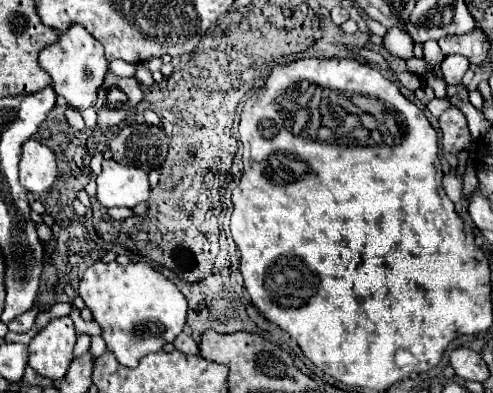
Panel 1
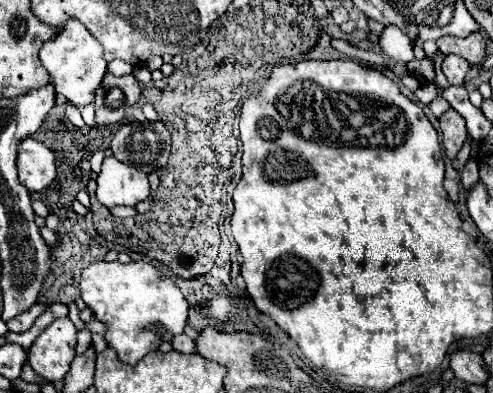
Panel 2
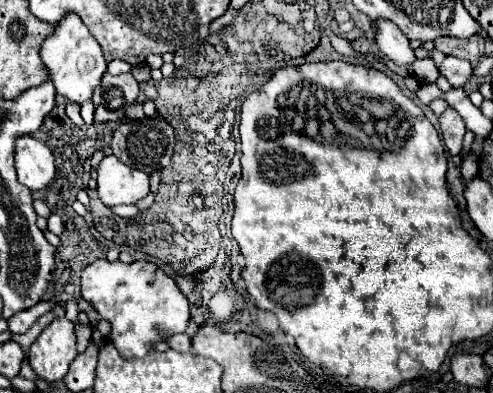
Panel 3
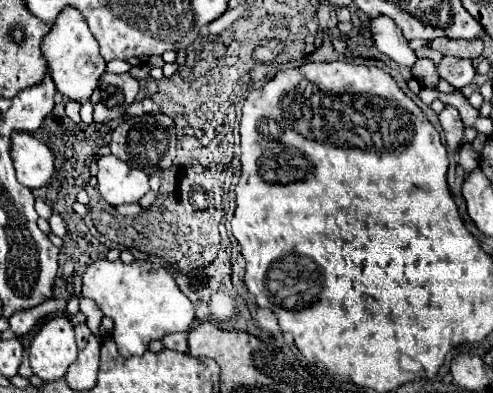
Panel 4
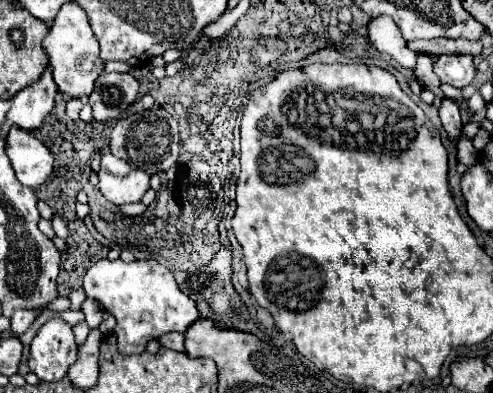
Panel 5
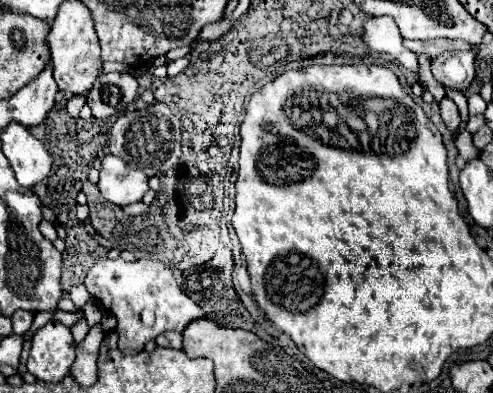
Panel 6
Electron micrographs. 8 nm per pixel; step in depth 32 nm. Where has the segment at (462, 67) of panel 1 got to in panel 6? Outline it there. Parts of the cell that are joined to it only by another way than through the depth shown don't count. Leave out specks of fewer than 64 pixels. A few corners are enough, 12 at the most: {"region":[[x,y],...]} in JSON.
{"region":[[444,52],[432,60],[442,86],[464,90],[474,80],[472,52]]}

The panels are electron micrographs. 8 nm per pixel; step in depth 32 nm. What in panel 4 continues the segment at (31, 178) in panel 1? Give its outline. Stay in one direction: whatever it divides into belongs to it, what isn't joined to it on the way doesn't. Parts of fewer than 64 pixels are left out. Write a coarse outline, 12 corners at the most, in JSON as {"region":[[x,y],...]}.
{"region":[[32,134],[12,136],[18,182],[30,190],[54,174],[50,148]]}

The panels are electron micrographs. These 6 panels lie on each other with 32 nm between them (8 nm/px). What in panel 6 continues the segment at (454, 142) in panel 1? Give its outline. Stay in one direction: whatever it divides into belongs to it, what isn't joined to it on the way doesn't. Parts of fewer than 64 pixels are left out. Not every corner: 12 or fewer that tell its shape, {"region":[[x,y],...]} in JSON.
{"region":[[452,100],[440,102],[440,116],[452,134],[460,128],[460,112]]}

